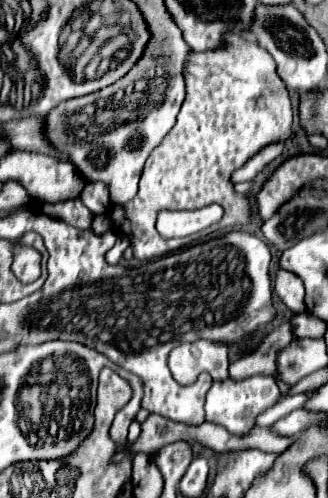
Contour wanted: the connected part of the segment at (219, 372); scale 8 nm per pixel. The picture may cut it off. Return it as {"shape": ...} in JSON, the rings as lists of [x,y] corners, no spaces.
{"shape":[[[208,340],[183,343],[168,356],[168,366],[174,379],[181,385],[189,385],[202,372],[208,372],[214,380],[228,378],[228,348]]]}

